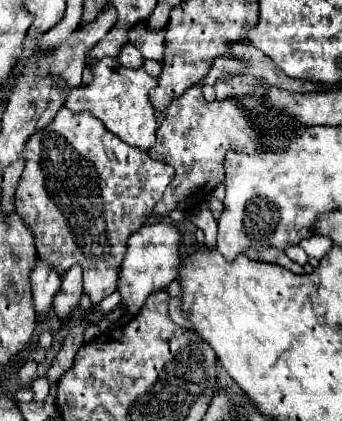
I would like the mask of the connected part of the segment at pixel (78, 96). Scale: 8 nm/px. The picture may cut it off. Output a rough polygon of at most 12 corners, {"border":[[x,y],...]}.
{"border":[[116,59],[92,65],[92,83],[68,91],[88,111],[124,143],[156,143],[158,85]]}

